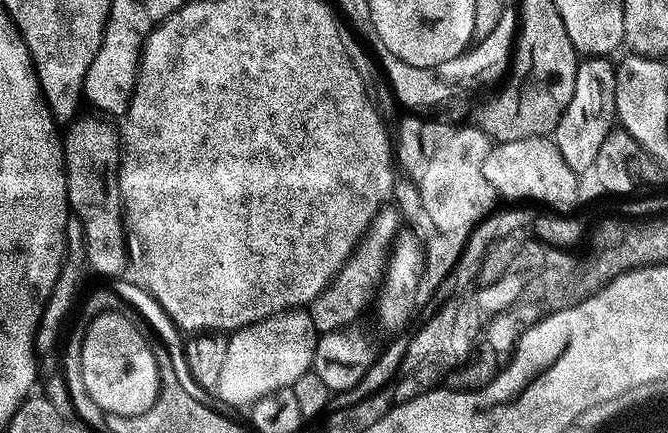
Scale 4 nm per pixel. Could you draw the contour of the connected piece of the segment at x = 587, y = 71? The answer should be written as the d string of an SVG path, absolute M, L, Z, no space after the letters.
M590 56L581 59L576 65L576 81L574 94L570 102L558 118L558 126L554 139L562 158L566 158L566 166L570 166L578 174L584 174L595 166L595 158L602 142L617 127L616 115L616 64L603 56Z

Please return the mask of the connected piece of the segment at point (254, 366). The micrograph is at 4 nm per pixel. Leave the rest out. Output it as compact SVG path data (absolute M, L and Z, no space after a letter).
M289 310L257 324L241 328L228 336L230 351L218 377L215 395L228 404L250 406L258 398L279 388L291 388L312 367L318 333L311 315L304 310Z

